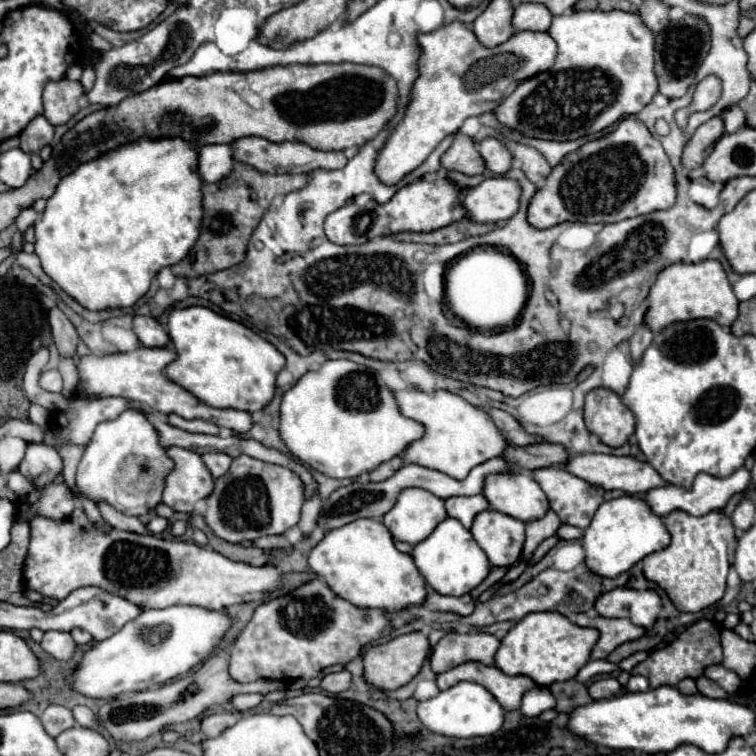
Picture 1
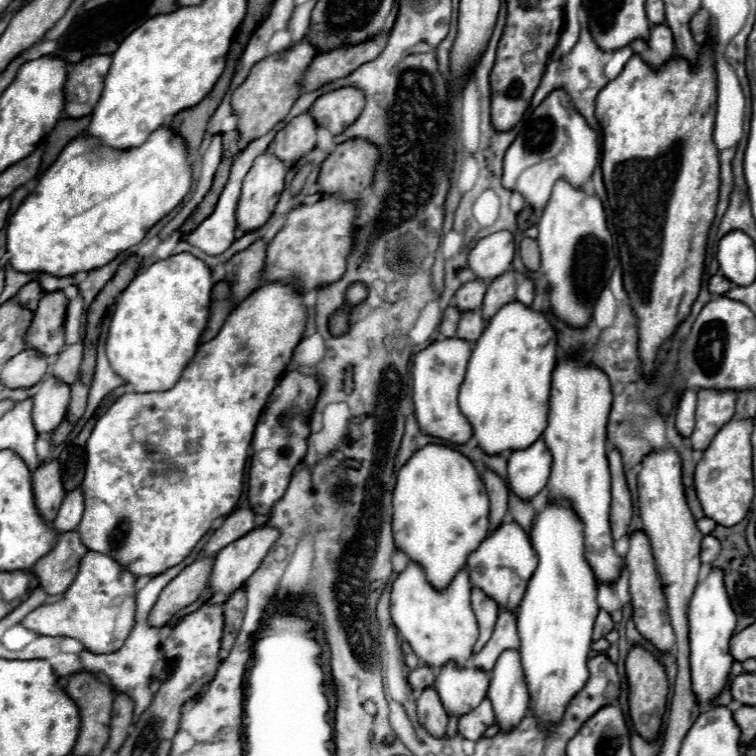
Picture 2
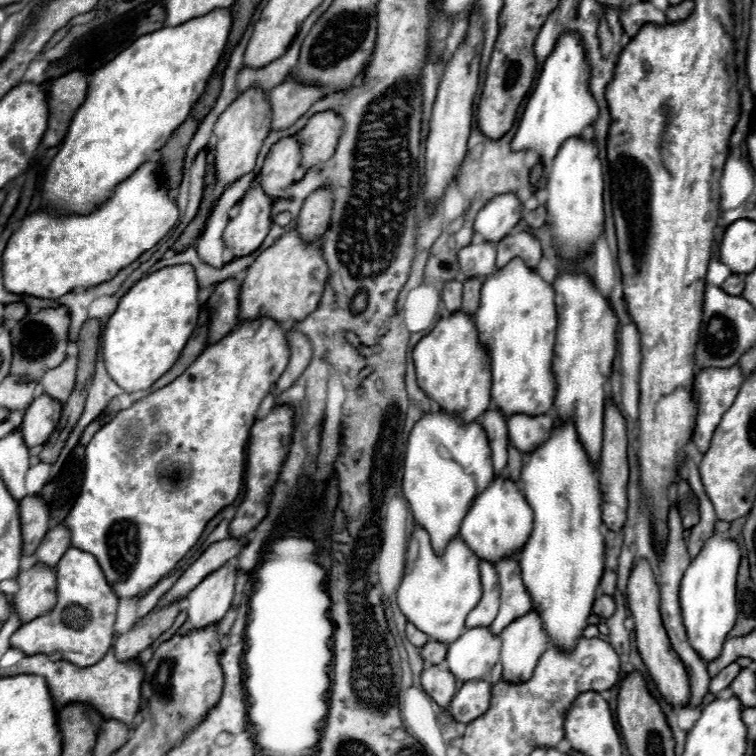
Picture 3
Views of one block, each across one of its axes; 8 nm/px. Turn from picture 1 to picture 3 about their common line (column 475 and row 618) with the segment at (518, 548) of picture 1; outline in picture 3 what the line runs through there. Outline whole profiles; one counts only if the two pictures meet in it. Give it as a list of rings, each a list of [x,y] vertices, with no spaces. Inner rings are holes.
[[[530,610],[530,614],[506,626],[500,638],[502,638],[500,648],[502,678],[510,684],[528,682],[540,656],[548,648],[548,636],[542,630],[540,616],[534,610]]]

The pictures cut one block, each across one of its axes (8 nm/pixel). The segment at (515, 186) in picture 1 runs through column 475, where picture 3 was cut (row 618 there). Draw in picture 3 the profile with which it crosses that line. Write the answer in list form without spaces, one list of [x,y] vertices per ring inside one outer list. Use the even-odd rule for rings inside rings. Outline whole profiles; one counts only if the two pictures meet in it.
[[[226,562],[212,574],[208,574],[184,600],[188,612],[188,628],[204,628],[216,624],[230,610],[234,598],[236,568]]]

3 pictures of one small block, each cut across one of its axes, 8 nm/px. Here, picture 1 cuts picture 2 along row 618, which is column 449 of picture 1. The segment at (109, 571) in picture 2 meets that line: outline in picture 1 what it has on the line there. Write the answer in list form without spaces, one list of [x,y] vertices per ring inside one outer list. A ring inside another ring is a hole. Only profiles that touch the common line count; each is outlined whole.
[[[460,20],[444,24],[442,28],[438,28],[434,32],[420,34],[418,42],[422,48],[420,78],[414,82],[412,100],[406,108],[404,120],[392,130],[386,146],[384,146],[384,150],[380,150],[378,162],[376,162],[376,176],[384,184],[398,184],[406,174],[416,170],[446,136],[456,134],[466,118],[480,116],[484,112],[492,112],[522,80],[528,80],[540,72],[550,70],[554,66],[554,60],[558,54],[558,46],[548,32],[528,32],[528,30],[516,32],[508,42],[504,42],[500,46],[486,48],[484,44],[478,42],[470,24],[460,22]]]

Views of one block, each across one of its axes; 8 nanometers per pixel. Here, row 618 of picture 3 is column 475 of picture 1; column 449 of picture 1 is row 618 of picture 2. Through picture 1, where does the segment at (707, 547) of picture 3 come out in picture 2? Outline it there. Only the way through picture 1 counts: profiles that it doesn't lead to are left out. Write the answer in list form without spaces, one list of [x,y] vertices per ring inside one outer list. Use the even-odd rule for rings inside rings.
[[[710,570],[706,580],[696,586],[688,610],[690,622],[690,678],[698,706],[710,708],[714,698],[726,688],[734,658],[730,654],[730,638],[736,628],[736,614],[730,606],[724,578],[720,570]]]

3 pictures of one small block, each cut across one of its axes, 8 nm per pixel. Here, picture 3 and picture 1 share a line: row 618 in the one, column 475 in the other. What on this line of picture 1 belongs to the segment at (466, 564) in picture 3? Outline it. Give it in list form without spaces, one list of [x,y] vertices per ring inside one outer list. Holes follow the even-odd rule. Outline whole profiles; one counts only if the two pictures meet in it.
[[[398,390],[392,392],[400,414],[406,418],[412,418],[424,426],[422,438],[408,444],[402,452],[402,458],[406,462],[428,466],[432,470],[440,470],[456,480],[464,478],[472,466],[478,466],[480,462],[486,462],[490,458],[496,458],[504,452],[504,438],[500,438],[500,430],[492,426],[492,418],[484,414],[484,410],[468,404],[458,394],[446,392],[446,390],[434,390],[434,392],[422,392],[422,390]]]

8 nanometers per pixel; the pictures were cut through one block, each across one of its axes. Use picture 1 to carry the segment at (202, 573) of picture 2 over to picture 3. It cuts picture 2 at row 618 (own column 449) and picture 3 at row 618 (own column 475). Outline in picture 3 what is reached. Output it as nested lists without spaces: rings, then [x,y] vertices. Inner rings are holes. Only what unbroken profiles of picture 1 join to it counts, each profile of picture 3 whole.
[[[180,600],[170,606],[158,606],[150,614],[146,614],[142,620],[138,620],[128,632],[122,632],[114,640],[114,652],[120,660],[138,656],[144,648],[148,648],[162,632],[166,632],[174,618],[180,614],[182,604]]]

